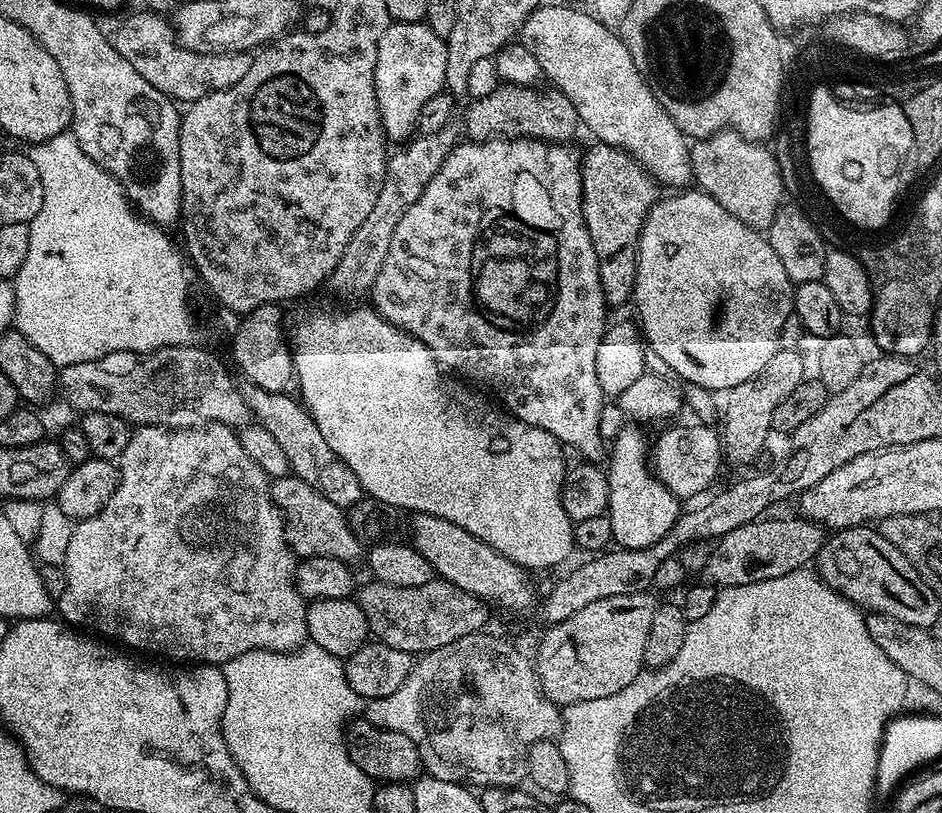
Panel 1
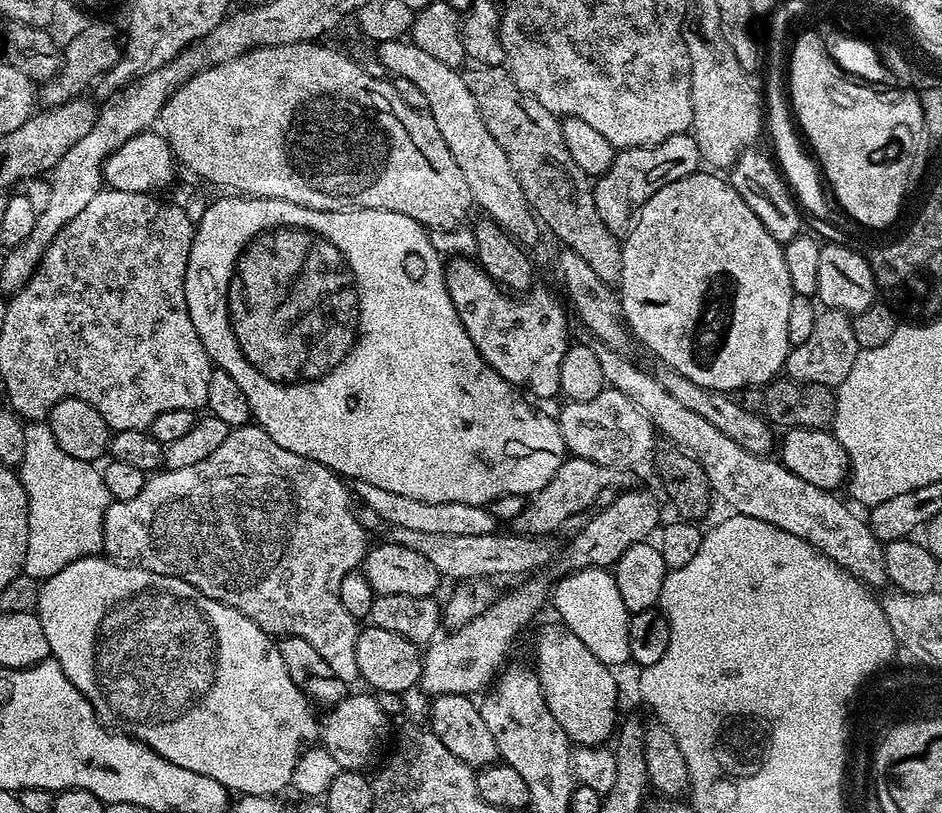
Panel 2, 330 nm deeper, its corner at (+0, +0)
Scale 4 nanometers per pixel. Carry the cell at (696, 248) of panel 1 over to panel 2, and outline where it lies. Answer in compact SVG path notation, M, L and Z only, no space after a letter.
M697 170L662 186L648 201L640 207L640 214L623 241L622 247L622 278L618 285L620 305L624 311L624 319L630 329L631 335L636 336L657 356L661 365L674 369L678 374L690 378L703 388L715 392L734 394L739 388L764 386L781 375L784 363L788 360L790 345L786 334L786 321L790 315L790 302L794 295L790 286L790 274L786 271L786 258L784 249L762 226L762 222L746 206L746 202L738 194L738 190L723 175L712 170Z

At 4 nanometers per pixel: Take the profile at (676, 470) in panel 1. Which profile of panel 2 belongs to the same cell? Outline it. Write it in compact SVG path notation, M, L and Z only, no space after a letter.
M569 455L562 462L562 466L558 466L554 478L550 478L550 482L546 482L546 486L542 486L542 490L535 492L525 503L522 514L518 514L514 522L515 531L530 536L551 537L552 531L563 520L568 520L571 516L578 515L579 512L587 513L593 507L596 496L602 494L602 490L623 489L625 487L624 476L625 473L619 468L602 466L598 462L590 462L581 456Z

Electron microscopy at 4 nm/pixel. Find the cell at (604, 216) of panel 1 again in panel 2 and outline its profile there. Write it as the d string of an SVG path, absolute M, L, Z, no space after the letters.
M688 132L674 134L654 146L619 149L606 174L599 176L592 189L594 206L598 206L598 218L606 222L606 230L610 230L610 234L617 238L627 237L640 214L640 207L656 191L678 178L689 176L701 164L698 142Z

